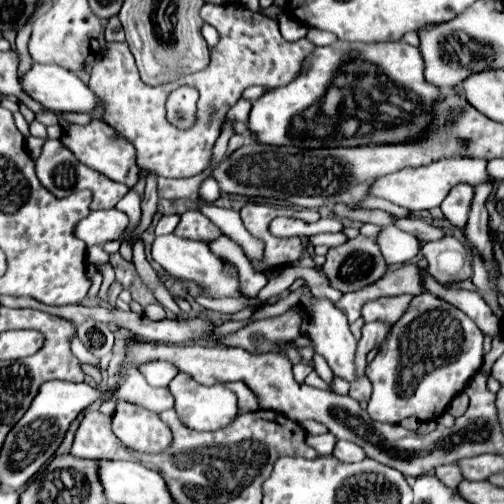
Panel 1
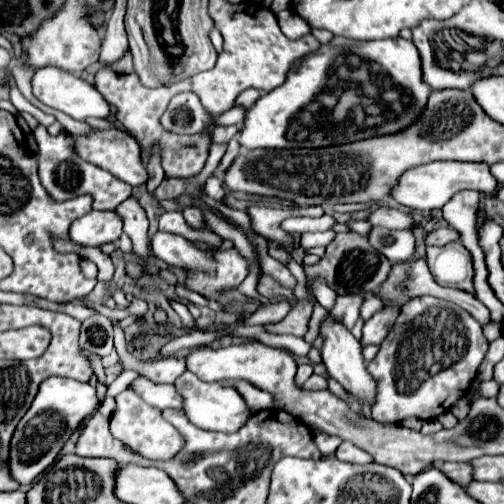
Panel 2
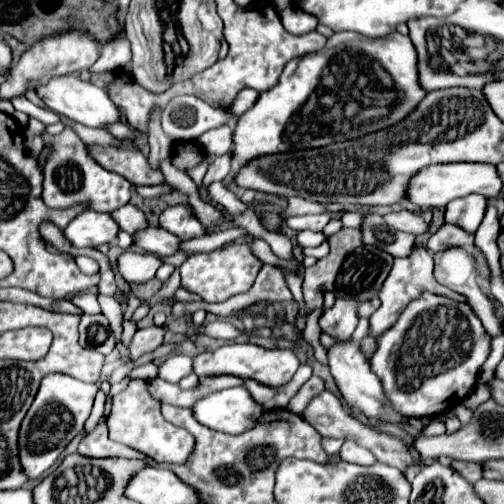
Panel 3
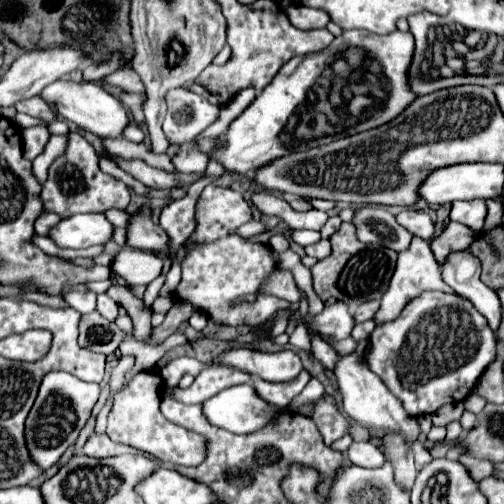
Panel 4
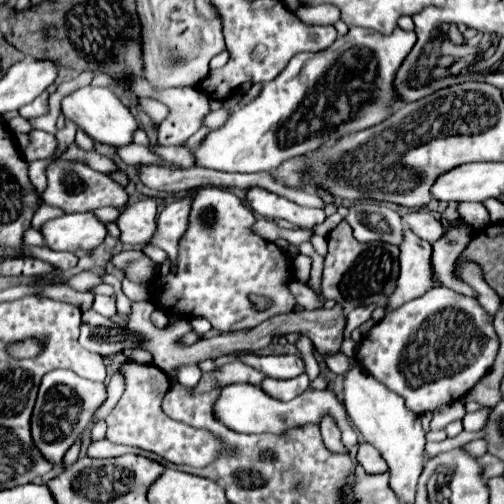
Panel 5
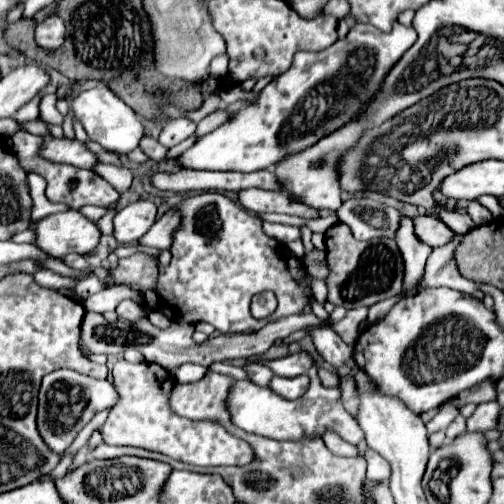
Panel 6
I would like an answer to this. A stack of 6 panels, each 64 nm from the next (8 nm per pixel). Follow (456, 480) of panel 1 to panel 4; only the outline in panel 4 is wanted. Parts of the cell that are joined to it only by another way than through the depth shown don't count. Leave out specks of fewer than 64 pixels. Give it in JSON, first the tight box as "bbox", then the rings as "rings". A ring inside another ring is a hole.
{"bbox":[448,450,494,482],"rings":[[[452,450],[448,452],[448,456],[458,456],[456,460],[460,460],[460,464],[464,464],[464,468],[468,468],[472,480],[480,482],[482,478],[488,478],[494,470],[494,464],[488,462],[488,460],[480,460],[480,458],[472,458],[472,456],[466,456],[466,454],[460,454],[458,450]]]}

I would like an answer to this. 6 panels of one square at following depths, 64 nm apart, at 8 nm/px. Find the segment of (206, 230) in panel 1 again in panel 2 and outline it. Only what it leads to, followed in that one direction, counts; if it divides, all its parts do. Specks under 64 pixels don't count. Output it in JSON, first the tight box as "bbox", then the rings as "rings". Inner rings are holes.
{"bbox":[182,210,208,230],"rings":[[[184,210],[182,214],[184,214],[186,224],[188,224],[190,228],[194,228],[194,230],[204,230],[204,228],[208,228],[208,224],[204,222],[204,216],[202,216],[200,210]]]}

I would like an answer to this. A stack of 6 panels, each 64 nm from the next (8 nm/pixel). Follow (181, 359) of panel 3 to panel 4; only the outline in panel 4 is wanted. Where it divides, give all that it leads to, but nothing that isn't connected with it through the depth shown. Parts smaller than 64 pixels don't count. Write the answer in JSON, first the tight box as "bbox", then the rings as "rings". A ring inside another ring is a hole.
{"bbox":[160,356,204,386],"rings":[[[182,356],[182,358],[170,360],[170,362],[160,370],[160,376],[162,376],[162,380],[164,380],[168,386],[178,386],[178,382],[180,382],[180,378],[182,378],[184,374],[196,376],[202,368],[204,368],[204,362],[198,362],[196,358],[186,358],[186,356]]]}

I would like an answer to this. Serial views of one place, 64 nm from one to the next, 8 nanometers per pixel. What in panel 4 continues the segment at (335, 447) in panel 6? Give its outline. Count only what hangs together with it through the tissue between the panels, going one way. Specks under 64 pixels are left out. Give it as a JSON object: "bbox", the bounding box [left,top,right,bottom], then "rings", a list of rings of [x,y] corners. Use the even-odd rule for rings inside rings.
{"bbox":[310,394,350,446],"rings":[[[324,394],[315,402],[310,418],[316,422],[326,446],[342,438],[344,434],[350,434],[350,422],[340,414],[334,398],[330,395]]]}

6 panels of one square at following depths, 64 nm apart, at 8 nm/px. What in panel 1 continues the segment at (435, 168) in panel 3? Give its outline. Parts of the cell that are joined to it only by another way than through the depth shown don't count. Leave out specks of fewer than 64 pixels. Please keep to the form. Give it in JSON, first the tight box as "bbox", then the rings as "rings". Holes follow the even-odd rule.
{"bbox":[368,158,488,212],"rings":[[[444,158],[444,160],[432,162],[428,166],[404,168],[400,172],[378,178],[370,186],[368,196],[384,198],[388,202],[394,202],[398,206],[408,208],[410,212],[420,212],[420,210],[430,210],[430,208],[440,206],[442,200],[446,198],[448,190],[452,186],[456,186],[458,182],[466,182],[470,186],[476,186],[478,182],[482,182],[486,178],[488,178],[488,172],[486,172],[486,160],[484,158]]]}

